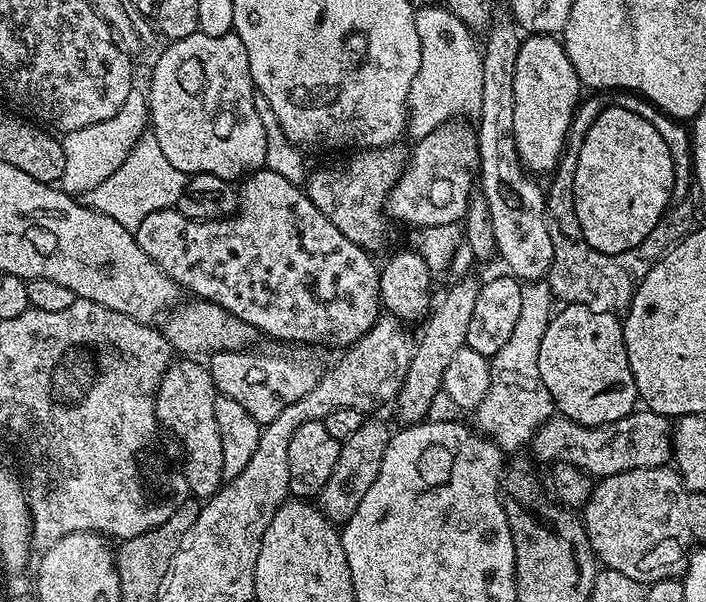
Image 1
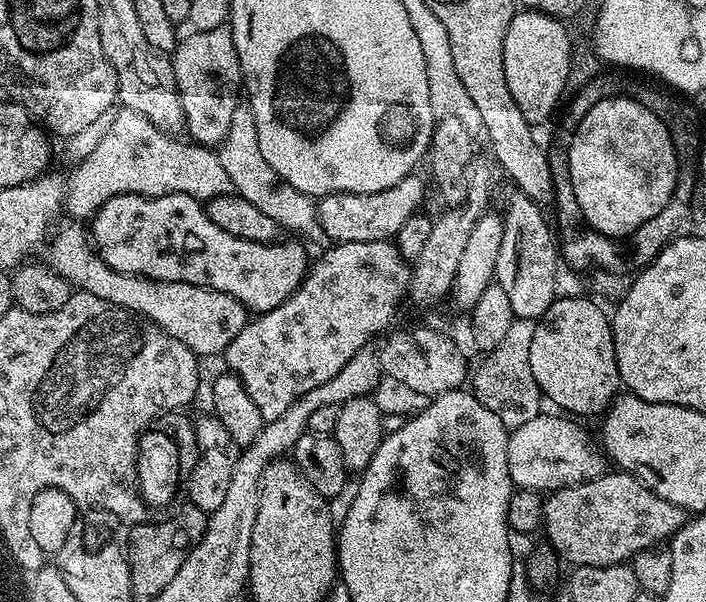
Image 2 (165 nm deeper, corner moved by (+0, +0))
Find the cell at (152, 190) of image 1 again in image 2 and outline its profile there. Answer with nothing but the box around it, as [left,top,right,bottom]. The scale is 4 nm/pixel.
[65,107,233,220]

